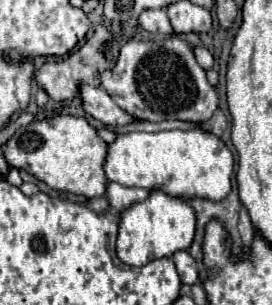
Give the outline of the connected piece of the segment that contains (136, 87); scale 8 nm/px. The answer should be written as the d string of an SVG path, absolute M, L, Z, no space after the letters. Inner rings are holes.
M178 37L164 41L126 41L120 49L118 63L104 71L100 81L116 105L134 119L208 121L218 107L218 95L208 83L204 69L196 63L192 47ZM136 107L140 113L136 113Z

